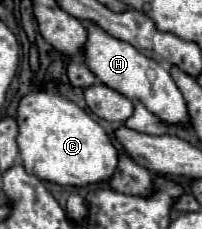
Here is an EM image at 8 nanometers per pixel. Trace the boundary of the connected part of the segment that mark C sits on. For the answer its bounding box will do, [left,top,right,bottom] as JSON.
[17,91,119,187]

